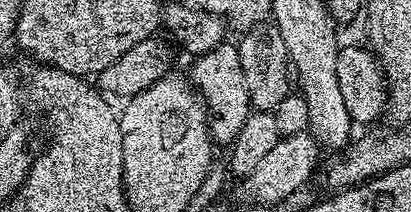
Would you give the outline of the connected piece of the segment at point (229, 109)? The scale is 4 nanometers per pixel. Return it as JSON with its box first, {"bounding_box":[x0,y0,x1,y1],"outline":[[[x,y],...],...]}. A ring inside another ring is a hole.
{"bounding_box":[189,40,253,143],"outline":[[[224,40],[217,48],[198,55],[189,69],[192,86],[203,96],[207,104],[211,137],[216,143],[234,143],[241,128],[245,128],[245,120],[253,112],[249,100],[249,88],[245,88],[245,72],[241,68],[241,56],[238,45],[234,41]]]}

